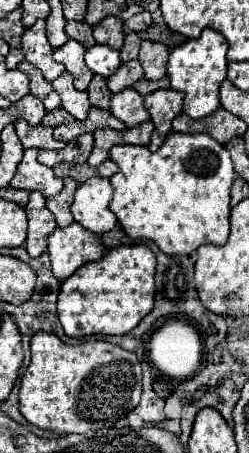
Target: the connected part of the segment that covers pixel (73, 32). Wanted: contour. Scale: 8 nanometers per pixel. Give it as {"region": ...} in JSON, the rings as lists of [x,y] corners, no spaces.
{"region":[[[69,20],[67,26],[65,26],[65,32],[69,38],[81,42],[85,48],[91,48],[95,44],[95,38],[93,38],[93,28],[87,24],[87,22],[75,22],[75,20]]]}

